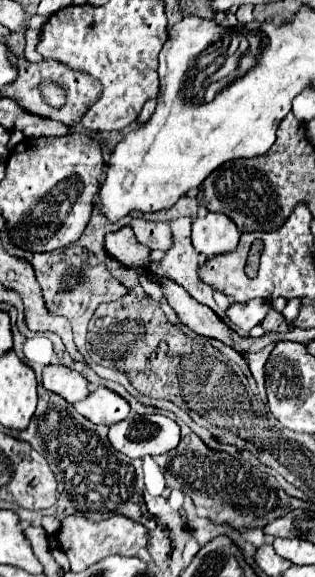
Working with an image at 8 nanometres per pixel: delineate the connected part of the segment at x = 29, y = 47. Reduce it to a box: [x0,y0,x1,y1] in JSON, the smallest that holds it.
[25,29,43,61]

